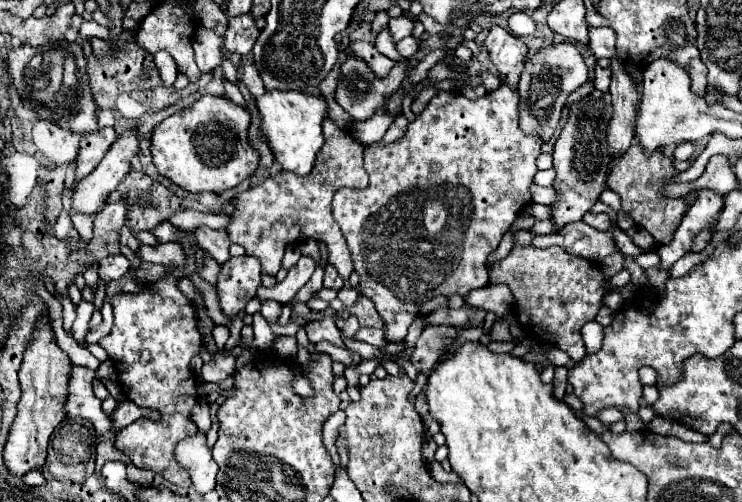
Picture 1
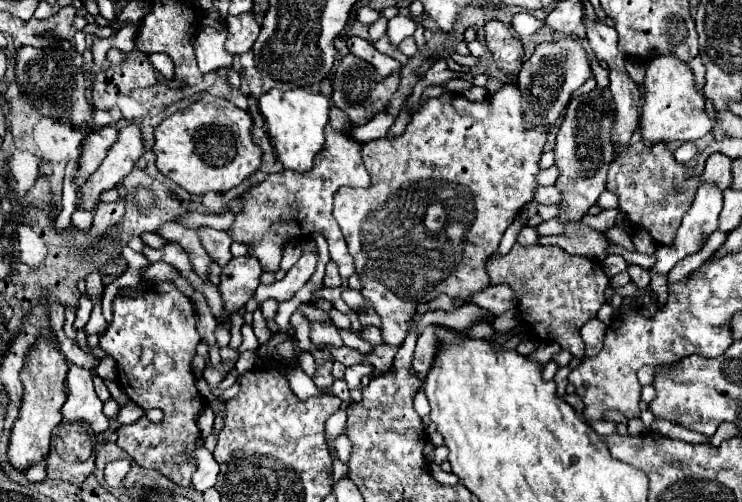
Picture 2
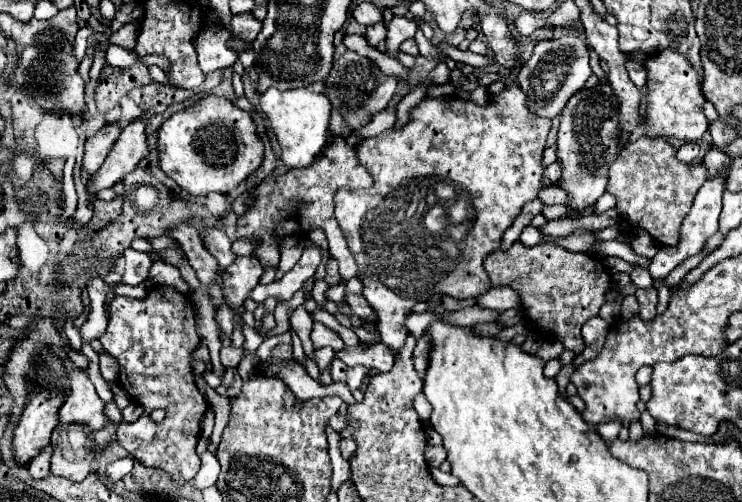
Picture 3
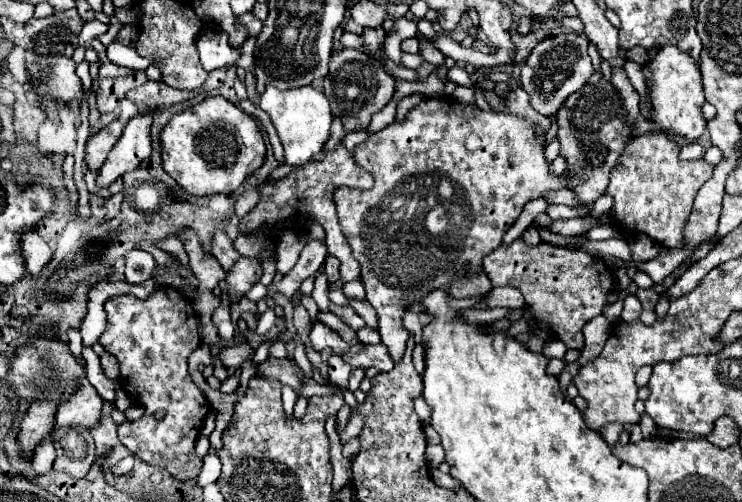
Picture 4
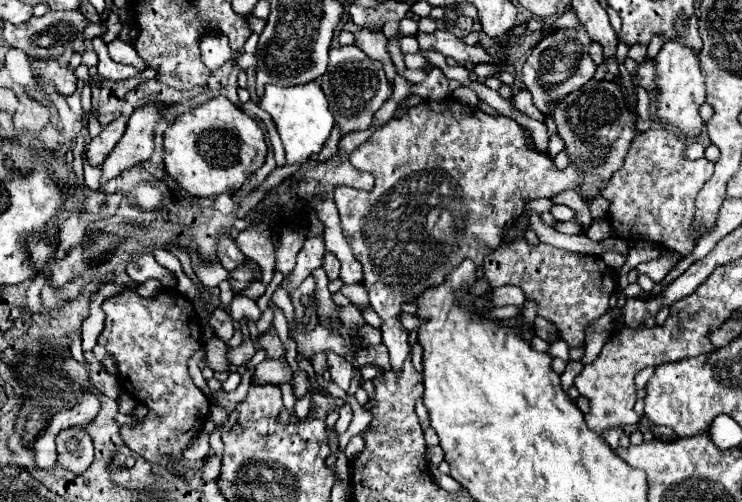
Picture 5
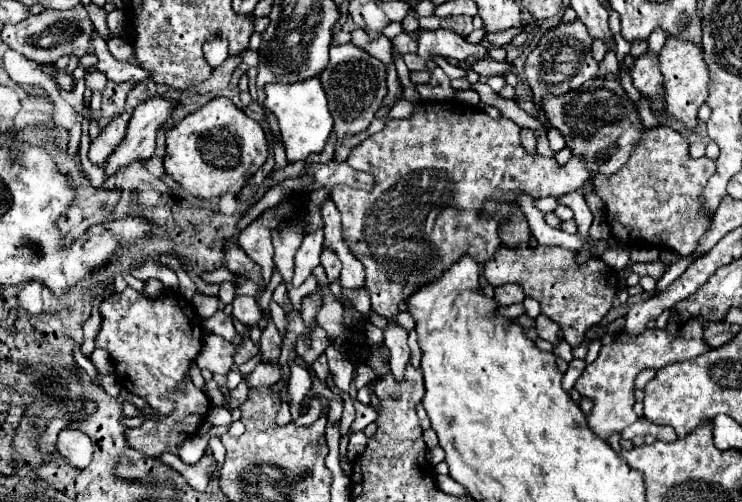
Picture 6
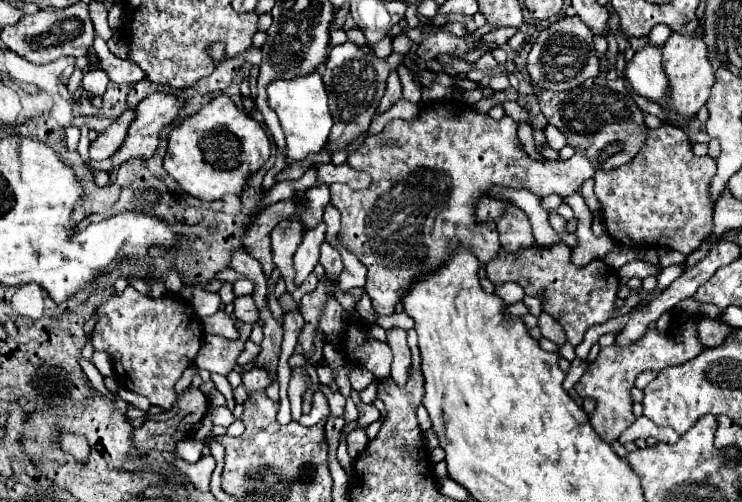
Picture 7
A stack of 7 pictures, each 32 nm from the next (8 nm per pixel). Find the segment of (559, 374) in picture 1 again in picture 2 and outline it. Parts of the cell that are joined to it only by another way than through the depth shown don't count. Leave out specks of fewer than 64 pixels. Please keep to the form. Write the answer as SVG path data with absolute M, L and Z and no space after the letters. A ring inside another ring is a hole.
M562 366L556 376L554 376L554 382L556 382L556 394L562 398L564 396L564 390L566 390L566 384L568 384L568 372L570 368L568 366Z

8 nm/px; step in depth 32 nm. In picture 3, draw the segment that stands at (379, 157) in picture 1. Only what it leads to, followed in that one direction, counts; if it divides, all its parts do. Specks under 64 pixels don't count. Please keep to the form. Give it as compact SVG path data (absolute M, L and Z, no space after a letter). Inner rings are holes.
M508 84L500 94L496 94L492 98L492 102L488 102L486 106L478 106L470 100L462 100L458 96L442 96L442 98L424 98L419 105L410 111L408 124L404 128L391 128L386 132L378 135L378 138L368 138L364 142L358 144L358 156L360 162L366 166L366 170L372 174L374 178L374 186L368 190L350 190L350 188L340 188L334 196L334 216L348 240L348 248L358 264L358 276L364 284L364 298L368 300L368 304L374 308L374 312L378 314L378 330L380 330L380 338L386 346L390 346L394 352L398 352L404 346L404 340L408 336L408 328L406 328L406 318L408 314L412 314L412 308L418 300L422 298L430 298L434 294L448 294L456 300L464 300L464 298L476 298L484 292L488 292L492 288L488 274L484 272L484 256L492 254L496 248L500 248L500 240L504 230L514 222L514 218L520 214L522 206L530 200L536 198L538 190L544 188L542 184L542 152L544 152L544 140L546 140L546 132L550 130L550 120L540 120L530 116L528 108L526 108L526 94L518 88ZM420 112L420 116L418 116ZM424 184L424 186L420 186ZM416 188L424 188L422 194L416 194ZM412 190L412 192L410 192Z

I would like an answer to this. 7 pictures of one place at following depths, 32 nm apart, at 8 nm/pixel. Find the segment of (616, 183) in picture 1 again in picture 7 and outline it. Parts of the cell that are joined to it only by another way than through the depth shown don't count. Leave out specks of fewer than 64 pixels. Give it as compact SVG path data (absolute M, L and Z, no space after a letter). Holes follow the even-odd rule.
M668 124L650 130L648 142L644 142L644 148L640 148L636 158L612 172L598 170L594 176L594 192L602 204L610 238L618 246L662 246L688 256L688 252L694 252L702 238L712 230L712 202L708 198L708 188L714 174L716 162L710 156L696 158L690 150L690 140L682 130Z

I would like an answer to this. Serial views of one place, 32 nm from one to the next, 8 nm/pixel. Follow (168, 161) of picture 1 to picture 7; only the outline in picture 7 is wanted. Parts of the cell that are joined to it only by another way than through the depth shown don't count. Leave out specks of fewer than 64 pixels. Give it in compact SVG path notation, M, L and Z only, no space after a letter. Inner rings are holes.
M218 96L168 134L164 168L184 192L212 202L220 200L224 194L240 194L246 180L268 160L270 148L262 126L238 110L228 96Z

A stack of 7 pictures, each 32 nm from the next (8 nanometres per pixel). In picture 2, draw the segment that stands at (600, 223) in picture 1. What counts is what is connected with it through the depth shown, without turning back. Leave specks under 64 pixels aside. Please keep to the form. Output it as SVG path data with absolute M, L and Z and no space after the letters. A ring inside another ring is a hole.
M612 209L603 210L596 215L586 214L580 222L599 232L604 232L612 227Z

